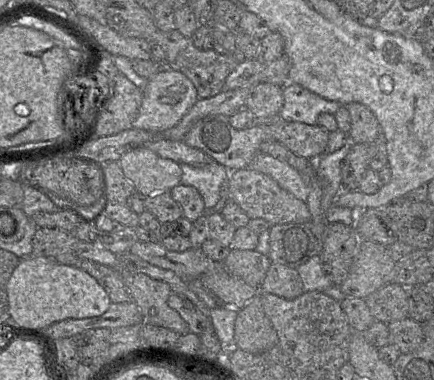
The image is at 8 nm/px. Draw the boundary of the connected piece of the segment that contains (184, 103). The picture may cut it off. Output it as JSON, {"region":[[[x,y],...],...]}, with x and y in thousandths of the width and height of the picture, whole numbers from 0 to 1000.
{"region":[[[376,179],[339,208],[327,237],[327,263],[304,334],[346,347],[373,347],[399,334],[456,263],[445,218],[424,195],[392,179]]]}

